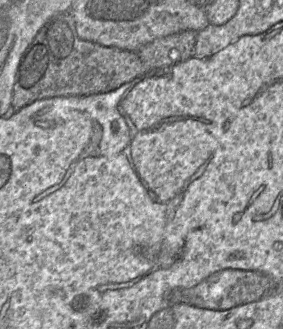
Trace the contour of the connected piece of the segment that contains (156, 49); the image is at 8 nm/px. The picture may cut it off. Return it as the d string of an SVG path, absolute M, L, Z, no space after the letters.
M185 30L157 38L135 51L148 69L171 66L194 56L197 32Z

